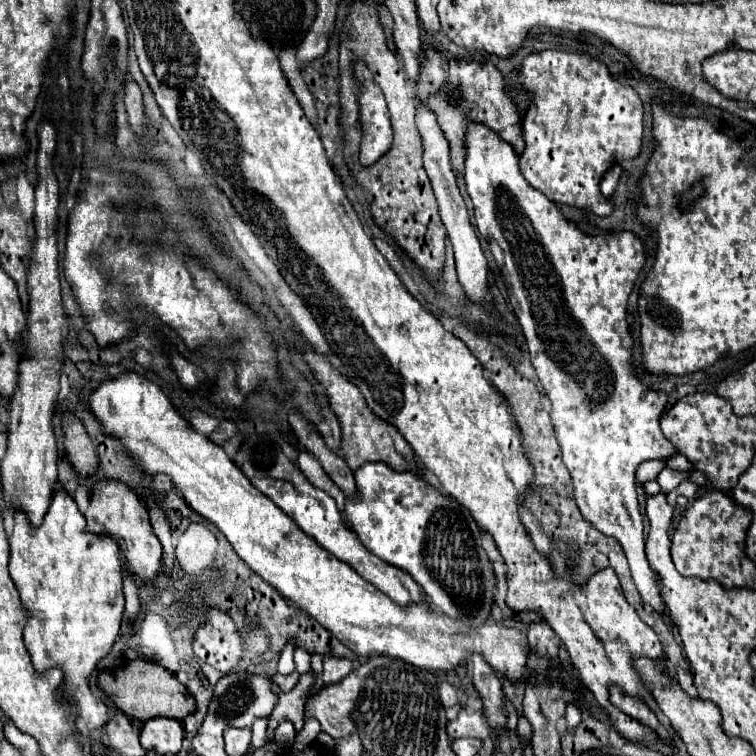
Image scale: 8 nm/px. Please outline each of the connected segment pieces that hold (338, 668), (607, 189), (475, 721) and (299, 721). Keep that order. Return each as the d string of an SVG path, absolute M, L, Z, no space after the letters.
M325 654L323 656L323 680L341 680L353 670L353 662L349 658L339 658Z
M615 164L607 174L605 174L605 178L603 178L603 182L601 182L601 192L603 192L603 196L605 198L611 198L613 194L615 194L615 190L617 190L617 186L619 186L619 180L621 180L621 166L619 164Z
M465 708L459 712L455 720L449 722L449 738L459 738L459 736L471 736L471 738L489 738L491 728L483 716L483 712L473 712L469 714Z
M307 672L307 674L303 674L299 678L297 686L291 692L281 692L277 688L279 702L277 702L275 710L269 716L269 731L267 732L269 741L273 741L274 739L275 726L281 724L283 720L291 720L297 733L302 730L304 725L305 700L309 696L309 690L311 690L313 682L315 682L313 672Z

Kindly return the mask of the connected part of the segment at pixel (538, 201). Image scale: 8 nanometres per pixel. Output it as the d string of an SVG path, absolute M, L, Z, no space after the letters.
M471 118L467 120L467 132L465 132L465 180L467 180L467 192L469 192L469 196L473 200L473 206L475 206L475 226L479 230L479 234L483 234L483 238L489 242L491 254L493 254L497 266L501 268L501 274L503 274L507 290L509 290L509 302L511 302L511 306L515 310L515 316L521 322L521 328L523 328L523 334L525 334L525 340L527 340L527 348L529 348L529 354L531 354L531 364L537 370L539 382L541 382L545 394L551 400L551 420L553 420L553 426L555 426L557 440L561 444L563 462L565 462L565 466L567 466L567 470L571 472L571 478L573 478L577 506L579 506L583 518L589 524L593 524L605 536L615 538L623 546L623 552L625 552L625 556L629 560L631 576L633 576L633 582L635 582L635 586L637 586L637 590L641 594L641 600L645 604L653 606L655 612L665 614L665 602L663 602L663 596L661 596L661 590L659 590L661 588L659 576L657 576L657 572L653 572L653 568L649 566L649 560L645 556L643 518L641 518L639 504L637 504L637 494L635 494L635 468L637 468L637 464L641 464L643 460L653 460L653 458L665 460L667 456L675 454L673 444L669 444L669 440L663 436L663 432L659 428L659 416L663 412L663 406L667 404L667 396L661 394L661 392L653 392L651 388L641 384L631 374L631 364L629 364L631 362L631 344L633 344L633 340L629 336L629 326L627 326L627 298L629 298L629 294L633 290L633 284L639 278L639 272L643 270L645 260L647 260L645 250L643 250L643 242L633 232L615 232L615 234L605 234L605 236L589 236L589 234L583 234L581 230L577 230L575 224L571 224L571 222L567 222L563 218L563 214L557 210L557 206L549 198L545 198L539 190L535 190L523 178L523 174L519 170L519 156L515 154L511 144L501 140L501 136L495 130L491 130L489 126L485 126L483 122L475 122Z

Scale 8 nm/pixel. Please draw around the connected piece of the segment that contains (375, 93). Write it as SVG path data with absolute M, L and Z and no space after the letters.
M359 60L355 62L355 76L361 84L359 94L359 112L363 124L363 140L361 140L361 164L371 166L375 164L391 146L393 132L389 124L389 110L385 104L385 96L381 88L373 84L369 70Z

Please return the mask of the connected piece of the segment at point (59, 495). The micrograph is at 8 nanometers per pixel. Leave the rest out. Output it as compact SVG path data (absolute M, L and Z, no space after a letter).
M57 488L53 492L49 510L41 522L41 526L33 526L29 522L27 512L15 510L15 528L9 536L9 574L21 594L21 600L25 602L25 608L29 610L31 618L25 626L25 646L31 654L33 666L37 666L41 672L53 666L61 666L67 678L67 692L75 700L75 712L83 720L83 724L89 730L101 730L107 720L109 712L103 702L99 702L89 686L89 674L93 672L95 664L111 650L113 642L119 636L121 620L123 620L123 590L121 590L121 560L119 560L119 548L111 536L105 534L93 534L87 530L85 516L79 512L75 500L69 496L67 490Z

